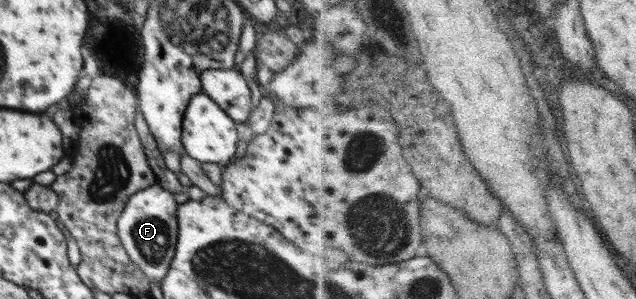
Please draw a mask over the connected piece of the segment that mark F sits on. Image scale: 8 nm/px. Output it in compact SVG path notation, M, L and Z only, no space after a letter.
M156 182L132 194L117 219L117 230L123 248L150 282L161 283L174 257L177 244L178 206L174 194L165 191Z

